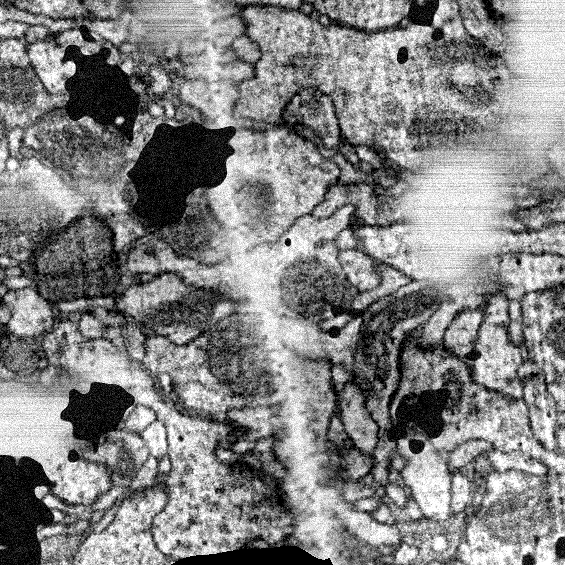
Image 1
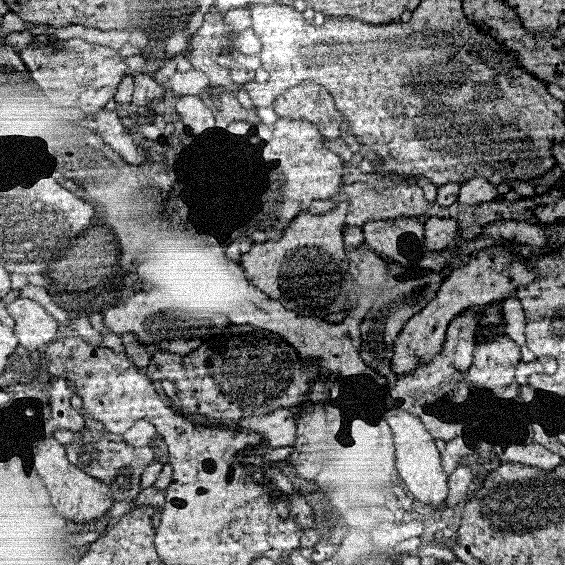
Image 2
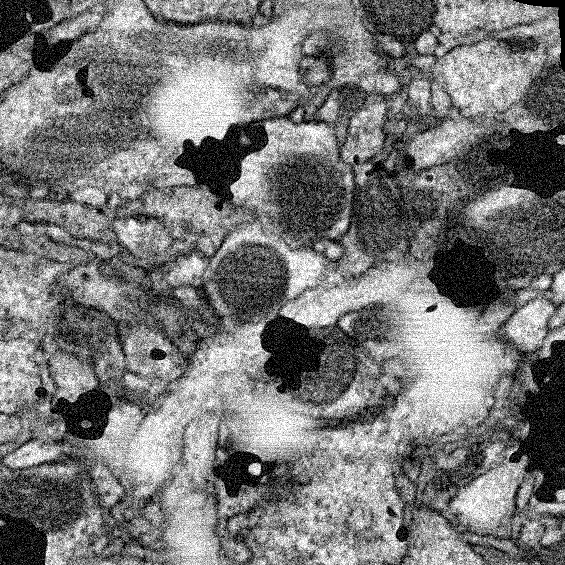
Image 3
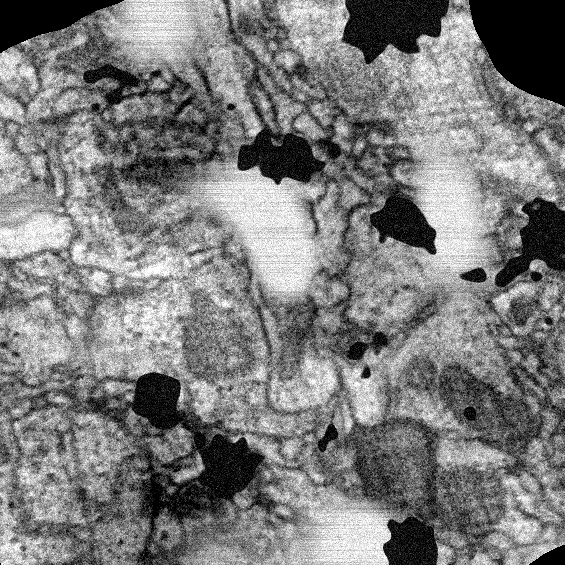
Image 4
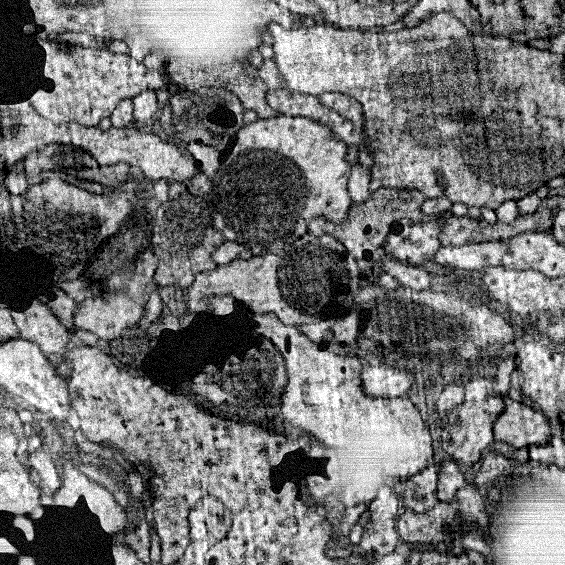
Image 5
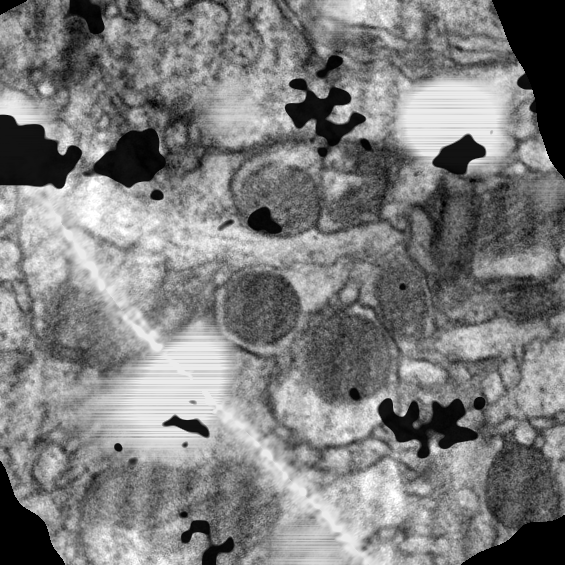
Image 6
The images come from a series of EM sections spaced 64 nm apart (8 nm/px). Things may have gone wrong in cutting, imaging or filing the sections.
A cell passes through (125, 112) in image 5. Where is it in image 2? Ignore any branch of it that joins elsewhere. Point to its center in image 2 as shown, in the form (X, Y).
(124, 92)

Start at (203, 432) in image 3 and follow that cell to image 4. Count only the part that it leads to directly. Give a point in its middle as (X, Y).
(164, 261)

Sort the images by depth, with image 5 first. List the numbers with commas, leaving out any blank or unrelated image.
5, 6, 3, 2, 1, 4

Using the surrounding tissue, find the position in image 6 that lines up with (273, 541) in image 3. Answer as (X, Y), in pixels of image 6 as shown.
(159, 65)

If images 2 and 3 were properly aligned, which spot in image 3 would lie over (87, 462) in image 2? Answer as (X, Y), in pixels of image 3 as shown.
(477, 462)

